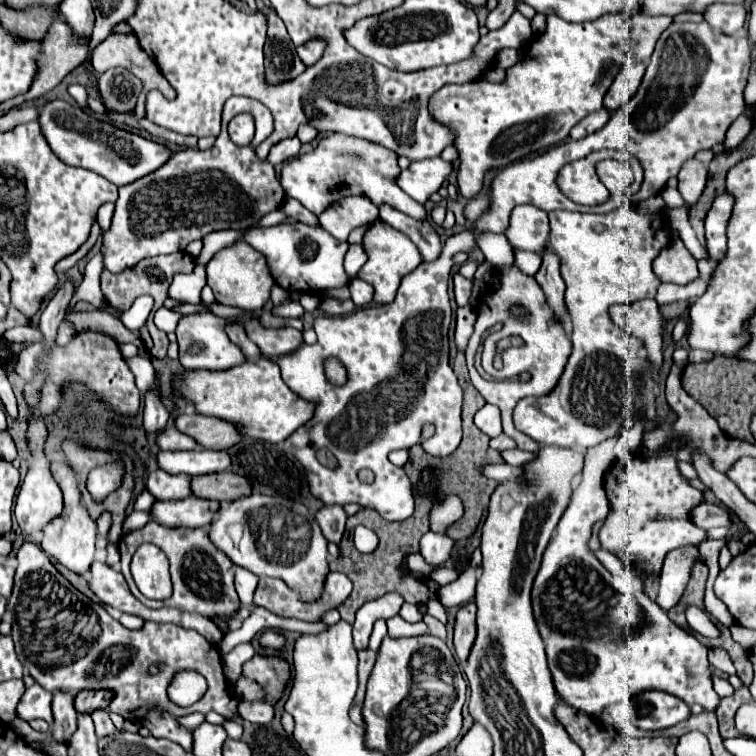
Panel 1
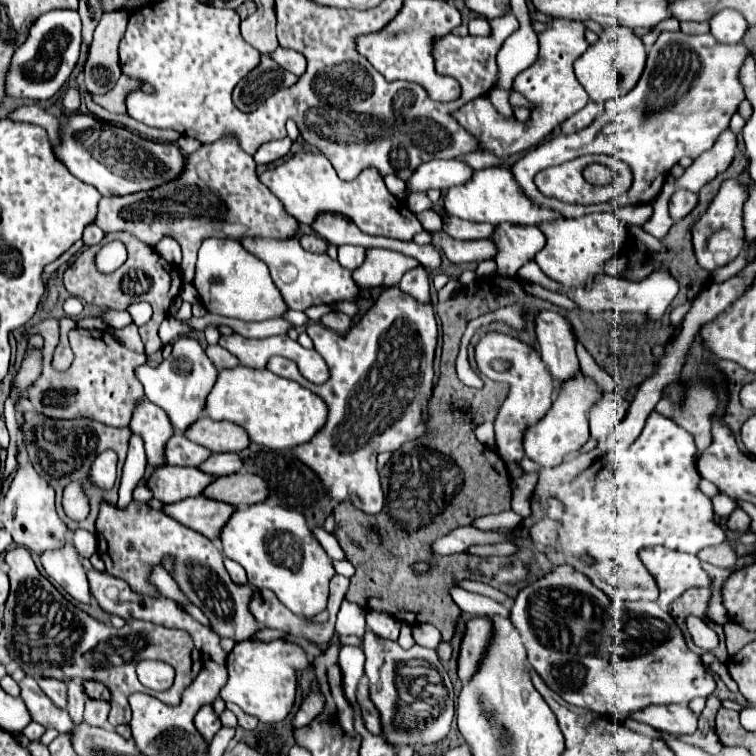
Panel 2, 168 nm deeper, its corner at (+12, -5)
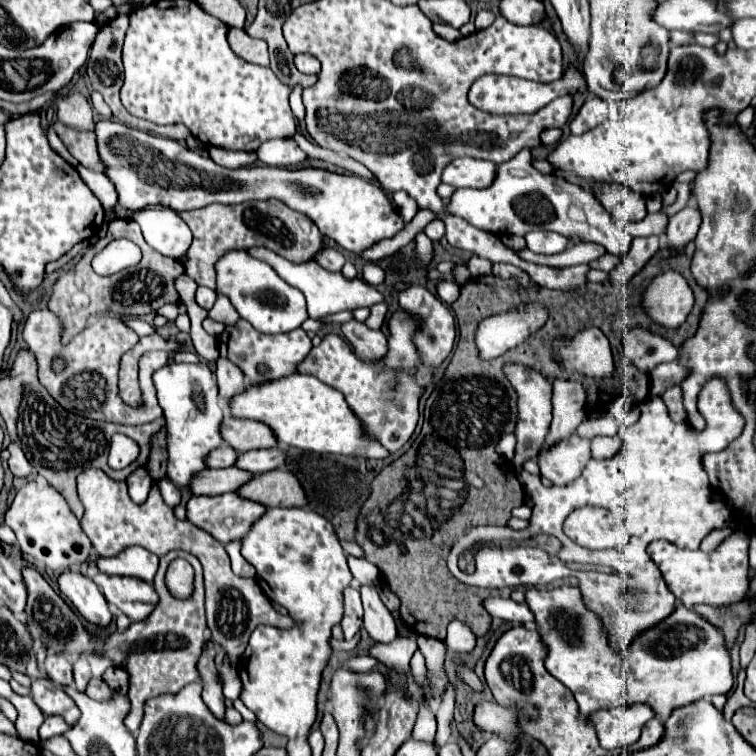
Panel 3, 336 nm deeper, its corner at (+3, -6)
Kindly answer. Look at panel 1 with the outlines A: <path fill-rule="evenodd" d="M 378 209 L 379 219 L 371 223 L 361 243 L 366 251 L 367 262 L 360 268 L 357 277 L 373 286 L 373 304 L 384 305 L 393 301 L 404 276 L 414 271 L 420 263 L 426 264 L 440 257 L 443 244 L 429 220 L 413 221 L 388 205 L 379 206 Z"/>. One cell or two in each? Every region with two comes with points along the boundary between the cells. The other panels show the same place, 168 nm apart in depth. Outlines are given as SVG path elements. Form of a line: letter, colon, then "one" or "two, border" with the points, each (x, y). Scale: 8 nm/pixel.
A: two, border (378, 219), (385, 221), (403, 233), (419, 252), (421, 262)

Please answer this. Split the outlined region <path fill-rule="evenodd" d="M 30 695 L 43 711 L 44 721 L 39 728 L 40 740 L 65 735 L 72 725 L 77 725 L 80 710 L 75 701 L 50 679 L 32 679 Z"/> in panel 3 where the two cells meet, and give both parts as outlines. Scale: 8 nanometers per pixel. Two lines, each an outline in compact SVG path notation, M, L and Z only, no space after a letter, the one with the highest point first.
M32 679L30 695L37 707L43 711L43 715L58 715L65 718L66 723L77 725L80 718L80 710L75 701L58 687L50 679Z
M44 715L43 724L39 728L40 740L47 740L54 738L54 736L65 735L70 731L72 725L66 723L65 718L58 715L46 716Z

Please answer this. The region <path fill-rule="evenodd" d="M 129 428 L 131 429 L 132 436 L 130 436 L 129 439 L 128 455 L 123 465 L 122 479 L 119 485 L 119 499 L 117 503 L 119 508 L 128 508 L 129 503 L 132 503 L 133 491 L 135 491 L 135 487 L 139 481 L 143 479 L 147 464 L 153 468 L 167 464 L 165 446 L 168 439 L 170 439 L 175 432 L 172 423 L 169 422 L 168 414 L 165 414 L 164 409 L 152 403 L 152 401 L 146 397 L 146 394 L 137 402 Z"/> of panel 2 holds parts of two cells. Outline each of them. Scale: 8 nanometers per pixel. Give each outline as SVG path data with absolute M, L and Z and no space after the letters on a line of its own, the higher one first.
M146 394L137 402L129 428L143 440L147 464L153 468L167 464L165 446L175 431L169 422L168 414L152 403Z
M132 433L129 439L128 455L123 465L122 479L119 487L119 508L128 508L133 501L133 491L143 479L147 466L144 442L137 433Z

